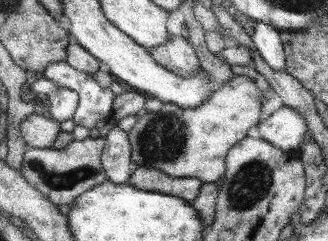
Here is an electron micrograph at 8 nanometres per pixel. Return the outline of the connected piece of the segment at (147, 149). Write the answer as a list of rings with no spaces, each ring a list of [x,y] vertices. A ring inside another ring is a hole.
[[[233,75],[198,106],[181,108],[162,104],[156,113],[141,112],[128,132],[130,161],[134,166],[152,167],[164,175],[195,178],[202,183],[221,180],[226,173],[224,159],[246,131],[260,119],[262,91],[244,75]]]

